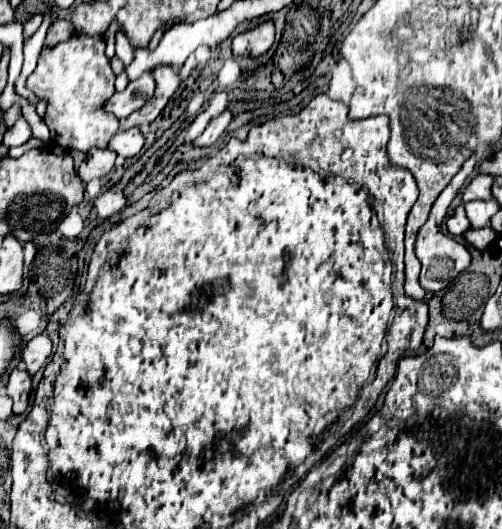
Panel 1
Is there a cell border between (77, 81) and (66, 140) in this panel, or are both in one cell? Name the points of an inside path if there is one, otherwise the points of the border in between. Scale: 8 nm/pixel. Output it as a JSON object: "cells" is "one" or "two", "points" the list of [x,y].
{"cells":"one","points":[[71,109]]}

